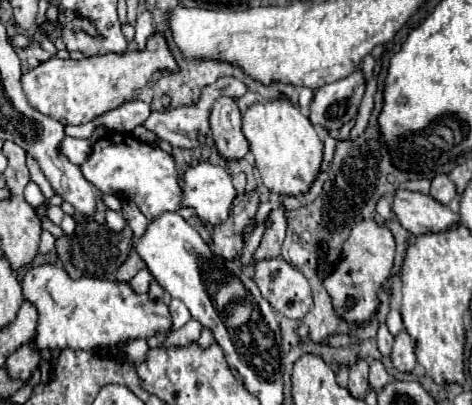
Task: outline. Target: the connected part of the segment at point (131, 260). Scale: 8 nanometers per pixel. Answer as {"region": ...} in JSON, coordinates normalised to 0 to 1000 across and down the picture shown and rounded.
{"region":[[[280,625],[280,630],[271,635],[271,644],[250,664],[242,694],[275,694],[275,689],[280,689],[280,684],[301,664],[301,659],[305,659],[305,654],[301,654],[297,635],[292,635],[288,625]]]}

